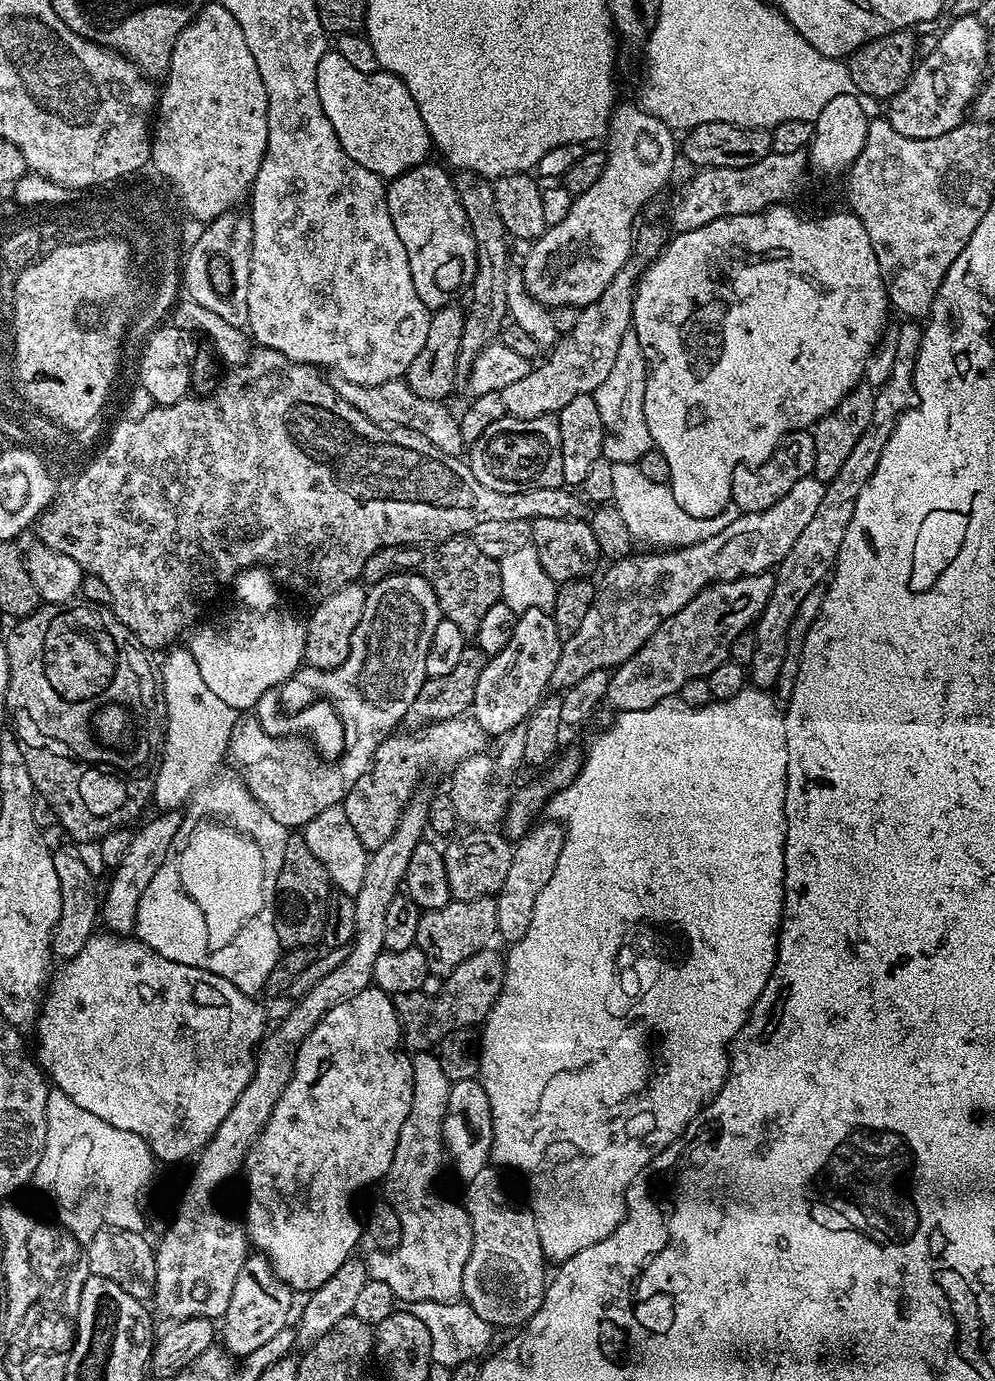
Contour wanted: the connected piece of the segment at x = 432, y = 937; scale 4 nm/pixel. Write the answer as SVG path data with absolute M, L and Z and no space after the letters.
M483 896L477 900L451 899L441 909L421 915L415 947L426 954L429 973L443 978L451 974L459 964L466 962L466 958L489 947L491 940L488 939L496 935L496 901L493 897Z

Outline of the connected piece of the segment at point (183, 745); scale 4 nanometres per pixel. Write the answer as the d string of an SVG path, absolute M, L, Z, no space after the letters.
M173 647L168 654L164 665L158 668L158 688L162 693L163 711L164 708L168 711L168 720L166 716L166 727L162 732L162 755L156 770L152 800L157 804L157 809L176 810L199 788L205 787L204 796L208 800L200 800L196 804L197 814L204 816L200 818L208 818L211 812L216 816L225 816L232 820L231 827L235 831L248 836L248 828L244 828L248 820L244 820L244 816L248 816L248 799L252 797L250 790L236 778L212 780L220 763L225 763L228 755L228 743L236 725L237 709L226 706L226 702L211 692L206 682L202 682L198 664L188 653L187 647Z

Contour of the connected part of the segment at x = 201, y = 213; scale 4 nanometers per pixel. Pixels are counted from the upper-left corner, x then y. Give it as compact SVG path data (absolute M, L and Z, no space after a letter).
M219 2L205 3L195 20L182 30L172 51L164 82L154 116L151 167L156 167L174 187L180 188L180 200L190 215L211 222L239 209L239 204L249 199L268 141L266 86L262 74L258 74L254 54L250 54L250 46L246 46L242 26L234 22L234 14L230 14L226 6Z

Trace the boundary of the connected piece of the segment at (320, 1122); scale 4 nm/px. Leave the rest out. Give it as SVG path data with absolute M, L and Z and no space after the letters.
M369 986L358 994L338 1002L310 1030L302 1046L296 1051L296 1061L292 1077L287 1086L282 1090L282 1098L278 1098L278 1106L274 1106L274 1114L266 1122L260 1132L260 1137L252 1143L246 1157L246 1176L248 1172L248 1205L244 1208L243 1223L251 1247L259 1255L266 1257L272 1263L272 1269L286 1282L293 1293L311 1294L315 1288L322 1286L342 1262L346 1262L353 1255L356 1243L362 1240L362 1220L356 1217L352 1209L352 1192L359 1190L363 1184L371 1180L379 1181L390 1170L390 1162L394 1158L394 1146L398 1146L398 1134L402 1130L402 1122L406 1122L406 1114L410 1114L410 1098L412 1097L412 1056L402 1047L400 1027L396 1011L392 1005L392 997L381 988Z

